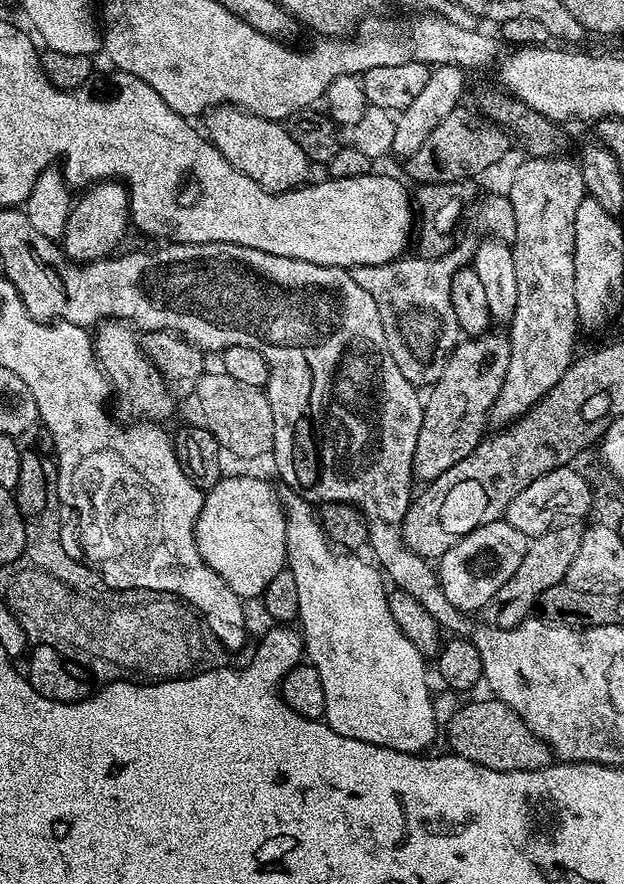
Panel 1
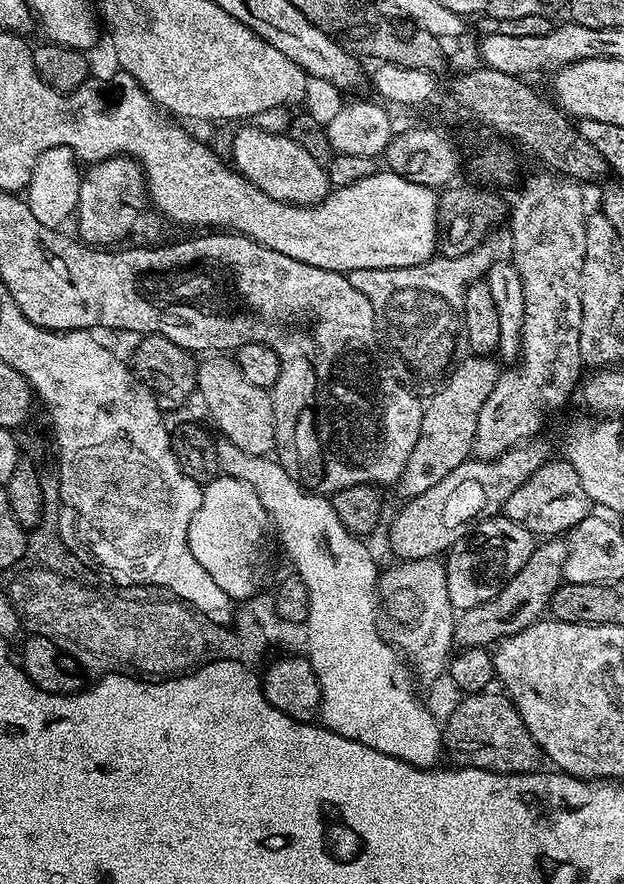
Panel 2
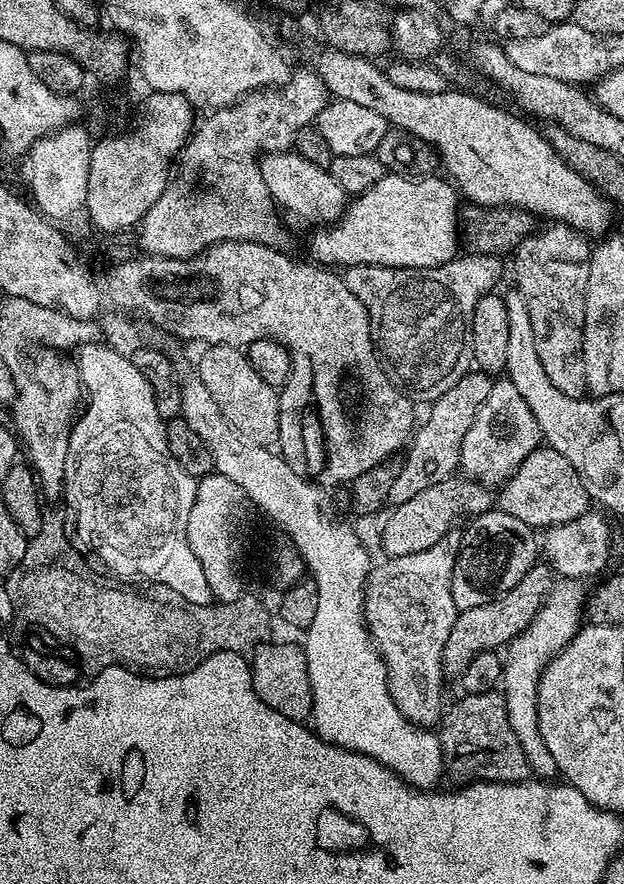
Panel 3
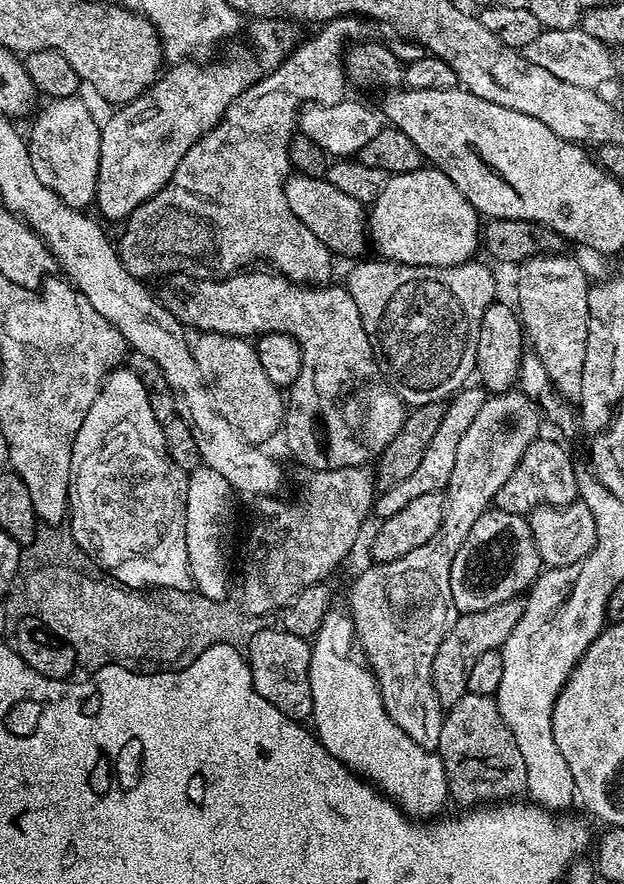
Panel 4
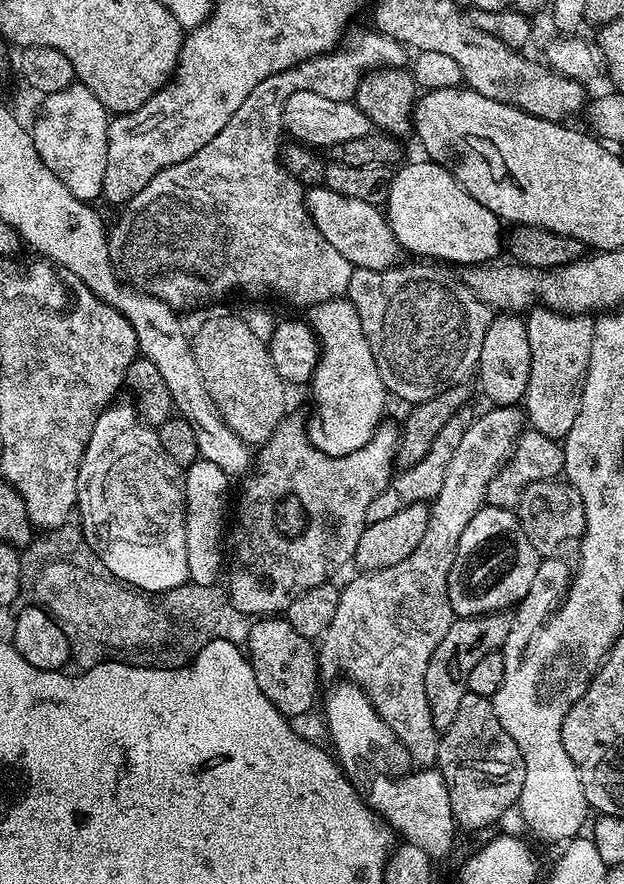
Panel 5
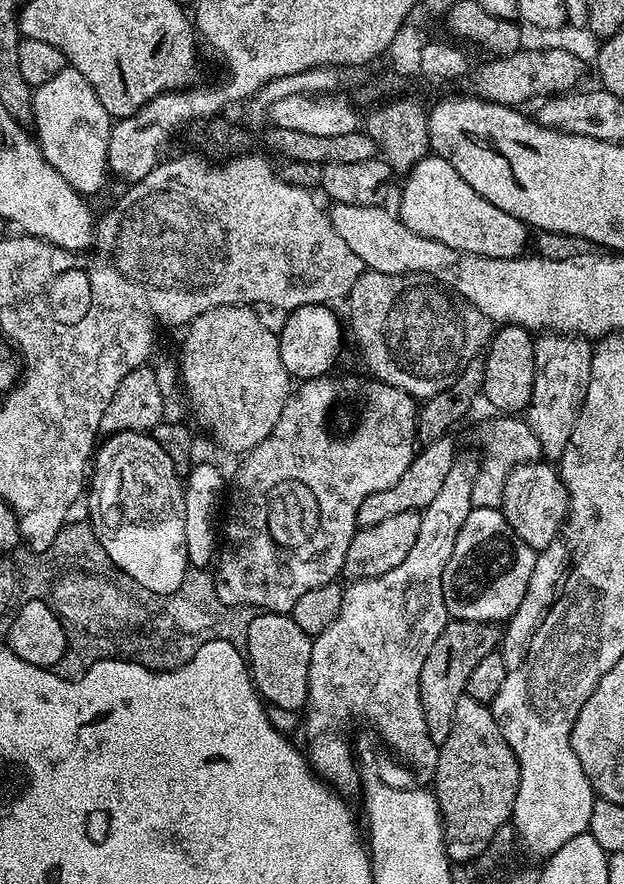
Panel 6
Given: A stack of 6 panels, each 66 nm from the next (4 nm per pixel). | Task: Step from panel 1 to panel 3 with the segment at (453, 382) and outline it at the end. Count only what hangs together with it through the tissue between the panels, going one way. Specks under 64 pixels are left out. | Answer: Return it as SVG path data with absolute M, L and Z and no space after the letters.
M473 370L458 378L458 382L454 382L454 386L446 390L446 394L431 401L429 408L432 409L429 410L424 425L415 429L406 448L408 457L405 458L404 465L399 465L394 486L390 486L389 505L410 502L410 498L414 498L422 490L438 486L443 480L453 479L454 473L460 467L462 438L466 438L466 430L470 430L474 423L474 414L478 414L478 406L486 402L486 394L490 394L493 383L493 377L489 373Z

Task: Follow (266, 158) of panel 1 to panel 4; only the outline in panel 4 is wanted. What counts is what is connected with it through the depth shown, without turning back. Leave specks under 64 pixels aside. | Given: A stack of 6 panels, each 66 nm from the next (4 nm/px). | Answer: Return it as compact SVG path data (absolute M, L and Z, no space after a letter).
M289 175L284 181L284 193L286 202L290 202L292 213L300 219L302 226L306 226L306 230L310 230L310 234L314 234L314 238L318 238L325 244L329 252L337 257L356 256L352 258L360 258L365 255L365 205L342 194L342 190L330 186L330 182L326 178L318 176Z

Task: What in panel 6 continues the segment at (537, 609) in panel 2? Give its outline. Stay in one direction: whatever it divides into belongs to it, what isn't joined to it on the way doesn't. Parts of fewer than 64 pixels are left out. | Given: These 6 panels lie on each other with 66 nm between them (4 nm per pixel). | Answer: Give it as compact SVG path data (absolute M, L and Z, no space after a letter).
M449 619L434 646L430 646L430 654L426 654L420 675L420 701L426 730L438 746L450 738L450 726L454 726L454 706L458 706L458 698L465 695L466 678L470 678L474 666L478 666L486 654L497 651L501 644L502 632L497 625Z

